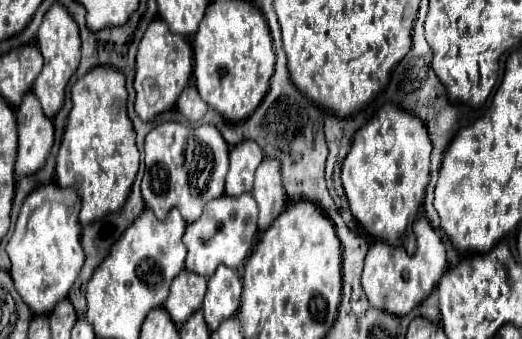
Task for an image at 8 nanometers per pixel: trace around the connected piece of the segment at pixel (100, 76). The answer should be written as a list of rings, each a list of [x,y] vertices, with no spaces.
[[[112,65],[94,67],[72,87],[72,111],[56,159],[56,183],[62,187],[76,185],[82,197],[80,225],[120,209],[136,179],[140,159],[126,105],[126,77]]]

